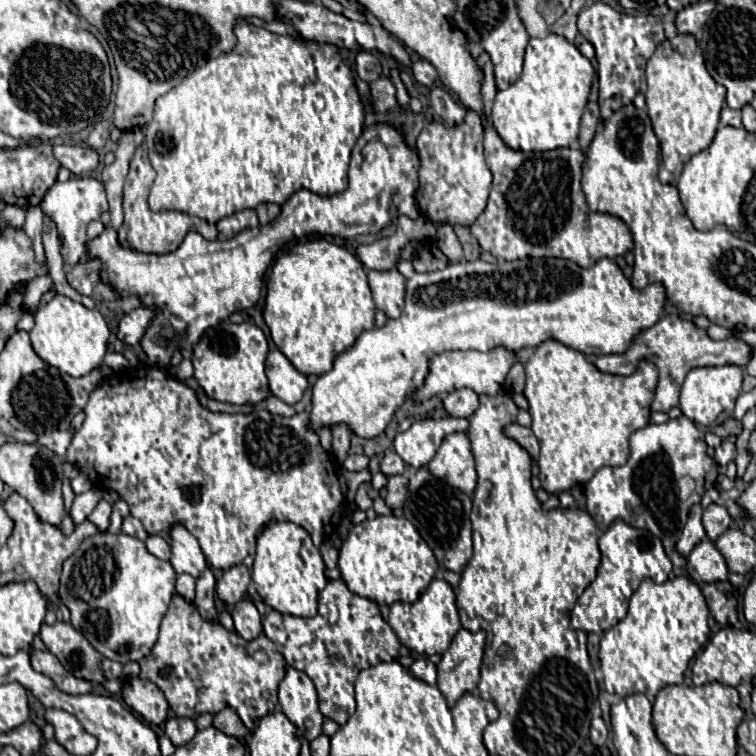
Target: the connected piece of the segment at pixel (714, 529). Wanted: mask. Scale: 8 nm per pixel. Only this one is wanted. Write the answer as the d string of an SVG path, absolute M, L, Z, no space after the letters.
M711 504L703 512L703 528L711 540L717 540L731 526L731 516L719 504Z

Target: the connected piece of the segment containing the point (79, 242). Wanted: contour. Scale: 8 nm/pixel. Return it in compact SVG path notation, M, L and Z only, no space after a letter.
M69 178L67 182L55 182L47 192L45 214L57 224L61 238L61 256L67 264L75 266L87 254L87 226L93 220L99 220L101 212L109 210L103 184L95 178Z

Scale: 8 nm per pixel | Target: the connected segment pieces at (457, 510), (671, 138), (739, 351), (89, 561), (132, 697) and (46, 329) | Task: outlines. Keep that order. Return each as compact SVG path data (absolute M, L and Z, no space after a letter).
M427 468L411 472L409 496L403 504L405 518L419 530L421 538L433 550L441 568L461 572L471 556L471 496L435 478Z
M677 34L673 40L663 40L657 46L647 62L647 84L647 112L661 144L659 178L665 184L677 184L685 162L713 142L725 104L725 88L707 72L703 52L691 34Z
M667 314L663 316L655 326L643 330L631 344L631 348L625 354L609 354L609 356L599 356L595 358L595 366L601 372L607 374L619 374L619 376L631 376L641 360L649 360L659 372L655 396L651 404L651 410L657 412L669 412L671 408L679 406L679 390L683 384L685 374L691 368L699 366L723 366L723 364L737 364L745 366L749 360L749 346L743 344L741 340L727 338L727 340L713 340L709 338L707 330L697 328L691 320L683 320L677 314Z
M93 534L63 562L59 596L71 612L71 624L109 660L139 662L157 642L161 618L175 594L175 570L147 552L145 544L127 534Z
M129 678L123 682L125 704L141 714L149 724L161 726L169 716L169 704L163 692L153 682L143 682L139 678Z
M55 296L53 300L49 300L49 304L43 304L35 314L35 326L29 332L37 356L45 360L49 366L73 378L81 378L93 372L95 368L101 370L103 378L113 374L109 366L103 366L109 334L109 326L99 310L89 310L83 304L73 302L65 296Z

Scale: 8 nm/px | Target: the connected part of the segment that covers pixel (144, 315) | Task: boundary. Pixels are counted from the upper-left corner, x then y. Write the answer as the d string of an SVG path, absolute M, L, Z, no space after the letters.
M145 306L135 308L133 312L129 312L121 318L117 338L127 342L129 346L137 346L139 340L143 338L143 334L147 332L147 328L151 326L153 318L155 318L155 308L145 308Z

